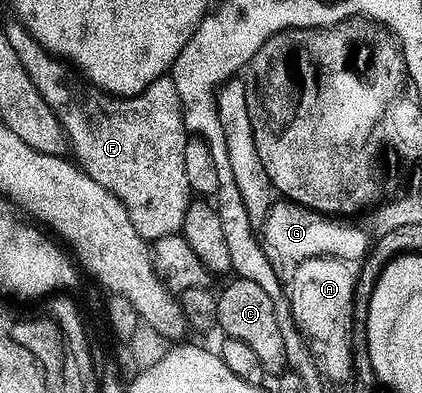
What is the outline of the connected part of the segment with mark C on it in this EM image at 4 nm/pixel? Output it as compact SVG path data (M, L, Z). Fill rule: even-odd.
M232 279L232 284L217 296L217 328L223 331L224 337L232 336L246 342L257 354L264 373L279 374L288 367L285 356L285 338L281 338L281 330L277 327L277 314L273 311L273 298L257 286L257 282Z

